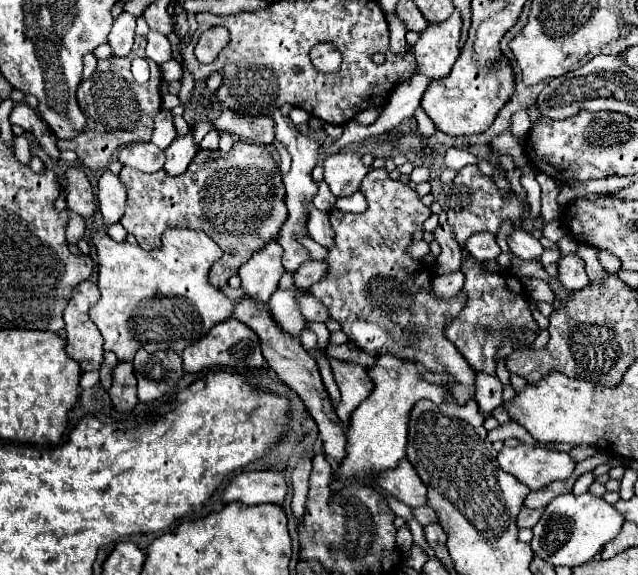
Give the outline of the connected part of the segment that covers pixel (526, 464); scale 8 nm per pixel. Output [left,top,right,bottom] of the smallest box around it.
[498,445,576,491]

